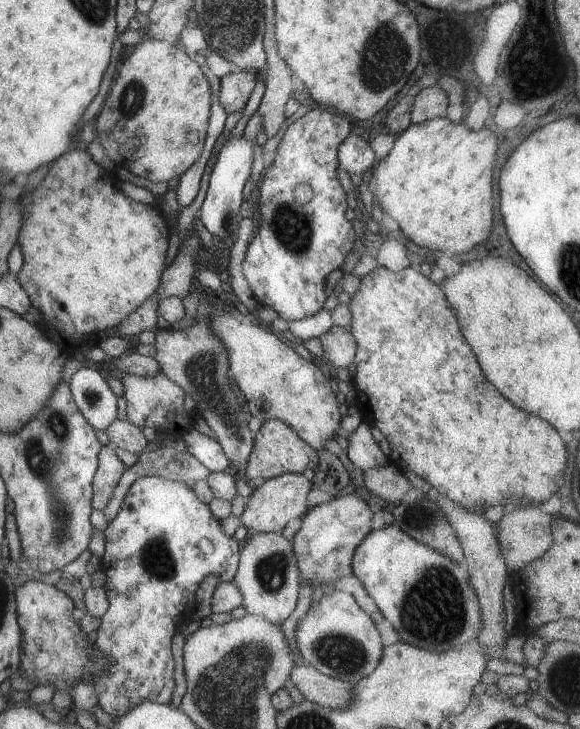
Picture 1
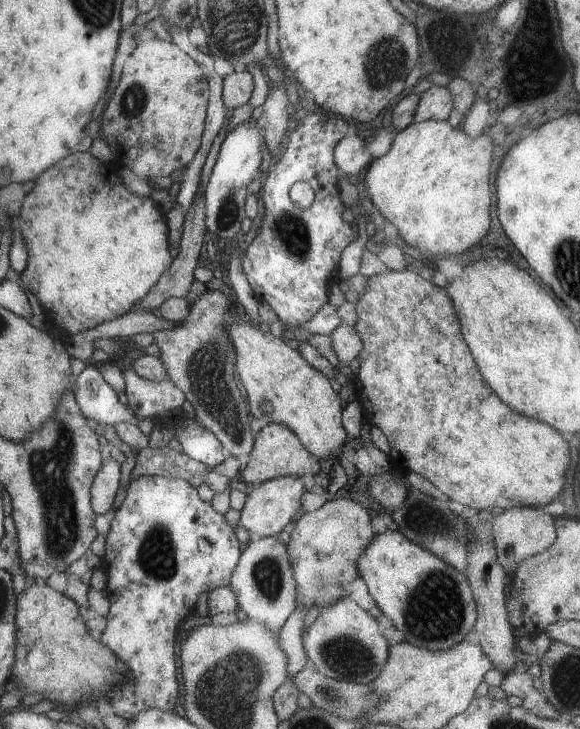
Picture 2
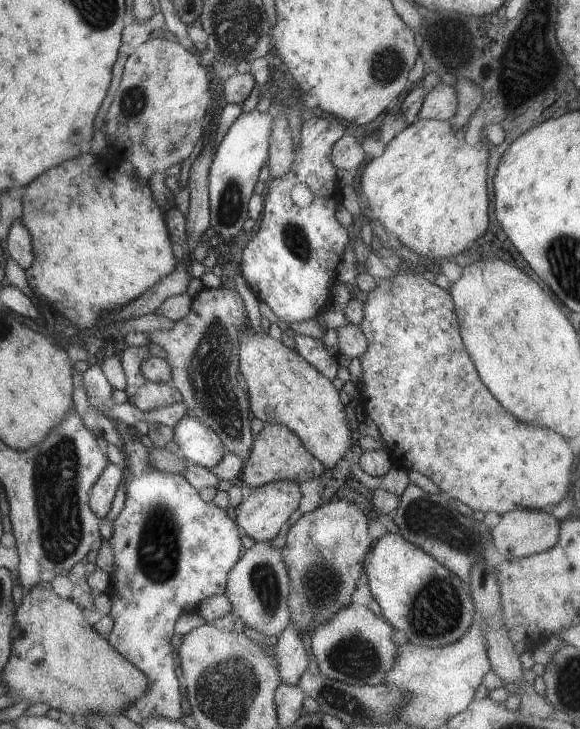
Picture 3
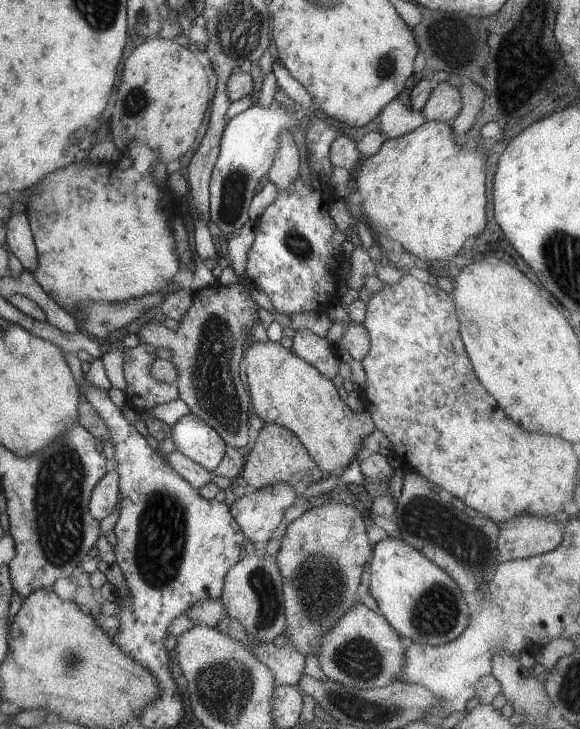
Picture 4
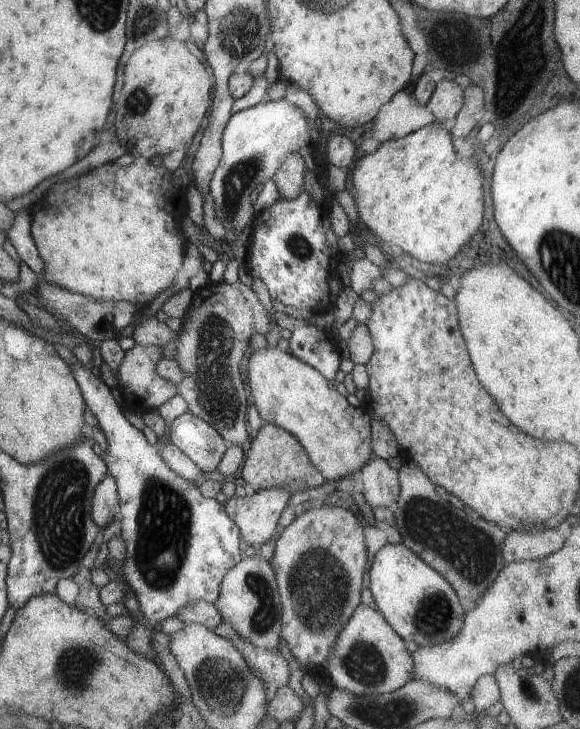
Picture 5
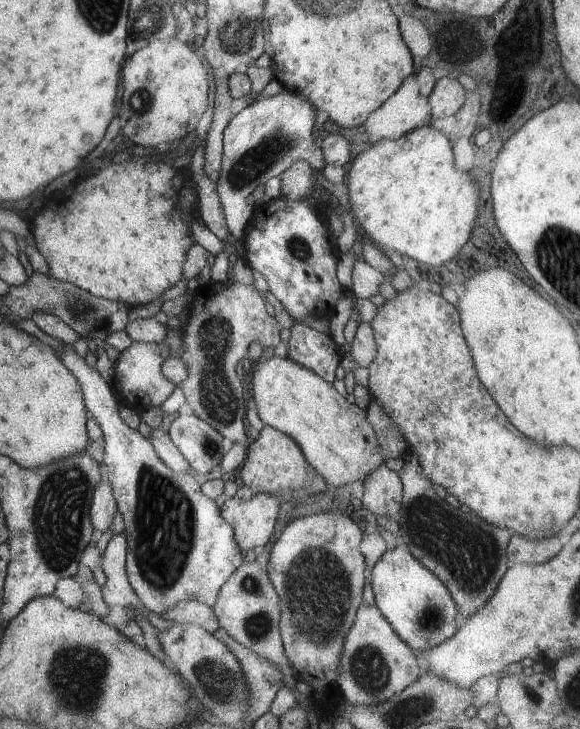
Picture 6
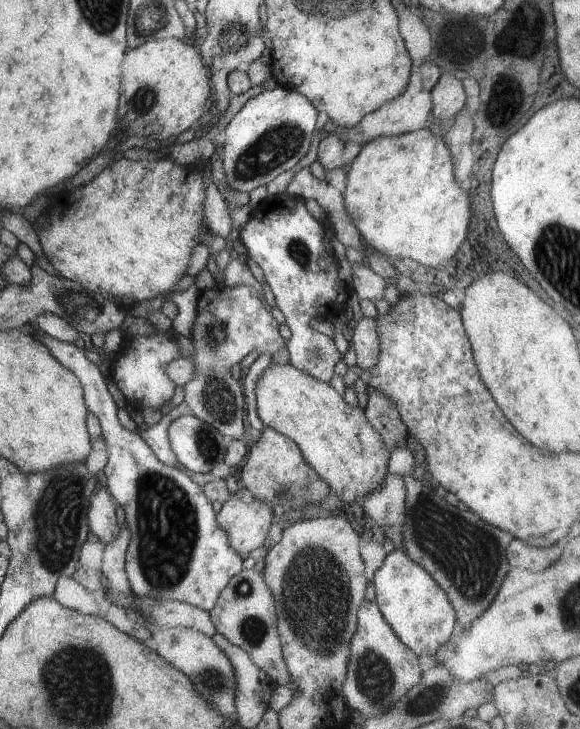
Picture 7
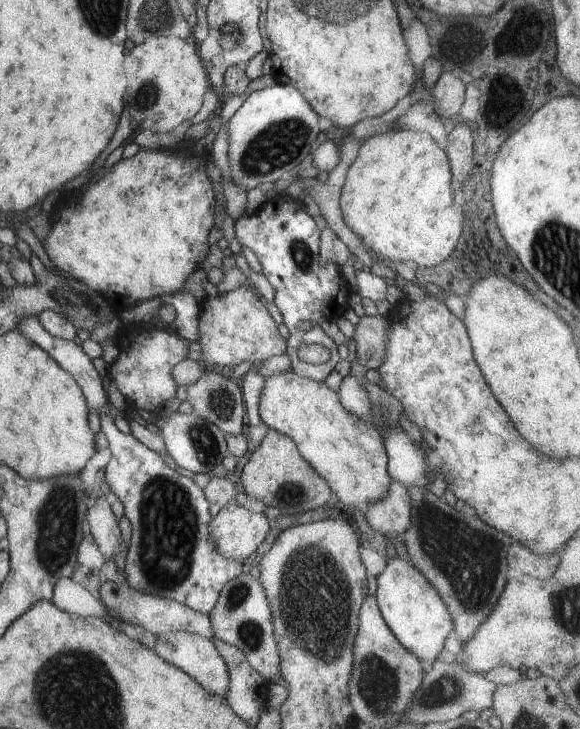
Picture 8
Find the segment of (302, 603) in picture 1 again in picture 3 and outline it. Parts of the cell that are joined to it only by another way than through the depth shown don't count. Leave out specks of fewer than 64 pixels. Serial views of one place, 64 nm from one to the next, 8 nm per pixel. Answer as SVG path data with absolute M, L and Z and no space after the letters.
M292 622L278 635L278 644L266 645L266 653L277 660L282 683L297 685L308 667L308 652L304 648L300 632Z

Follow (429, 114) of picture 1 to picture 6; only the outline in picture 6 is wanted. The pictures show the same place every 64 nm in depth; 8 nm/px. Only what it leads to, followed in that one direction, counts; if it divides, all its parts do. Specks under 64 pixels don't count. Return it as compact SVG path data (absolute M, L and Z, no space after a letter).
M440 78L427 98L431 106L431 116L437 122L445 116L455 115L462 108L465 96L466 91L458 80Z

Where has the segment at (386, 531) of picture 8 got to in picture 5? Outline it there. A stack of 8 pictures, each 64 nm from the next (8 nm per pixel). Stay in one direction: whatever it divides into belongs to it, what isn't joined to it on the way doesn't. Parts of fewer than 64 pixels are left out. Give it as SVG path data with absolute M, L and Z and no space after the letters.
M380 457L374 458L361 468L363 495L372 509L388 507L394 509L401 493L399 471Z

